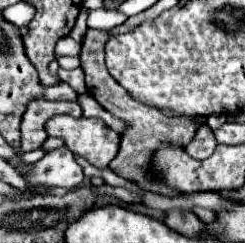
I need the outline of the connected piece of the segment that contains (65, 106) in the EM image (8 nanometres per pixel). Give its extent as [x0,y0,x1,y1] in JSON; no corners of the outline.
[20,99,82,151]

